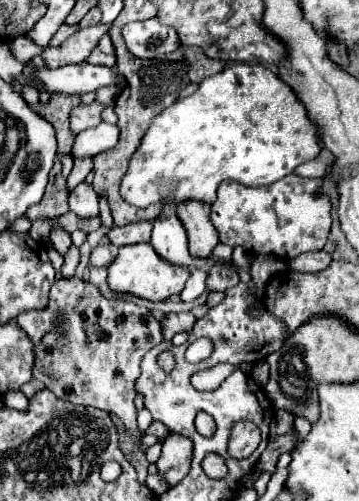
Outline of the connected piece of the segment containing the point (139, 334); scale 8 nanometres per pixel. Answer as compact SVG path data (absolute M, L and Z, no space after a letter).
M59 277L57 281L55 281L55 285L51 287L51 295L49 295L49 305L45 307L45 309L41 309L41 311L29 311L29 313L21 313L21 317L17 317L17 325L27 333L27 337L31 339L31 343L33 343L33 349L35 349L35 367L33 367L33 377L35 379L39 379L39 381L43 381L45 383L45 387L49 389L49 391L53 391L59 399L63 399L63 401L69 401L69 403L73 403L73 405L91 405L91 407L97 407L97 409L101 409L101 411L107 411L107 413L111 413L111 415L117 415L119 419L121 419L121 423L123 423L123 429L125 429L125 433L127 435L131 435L133 439L137 439L137 441L141 441L143 439L143 433L139 431L139 427L137 427L137 407L135 407L135 403L133 403L133 399L135 399L135 381L137 381L137 377L141 375L141 359L143 359L143 355L149 351L149 349L153 349L155 345L159 345L161 343L161 323L151 315L151 311L149 309L143 309L143 307L137 307L135 303L131 303L131 301L117 301L117 299L105 299L101 293L99 293L99 289L95 287L95 285L91 285L91 283L87 283L87 281L83 281L83 279L63 279L63 277Z

